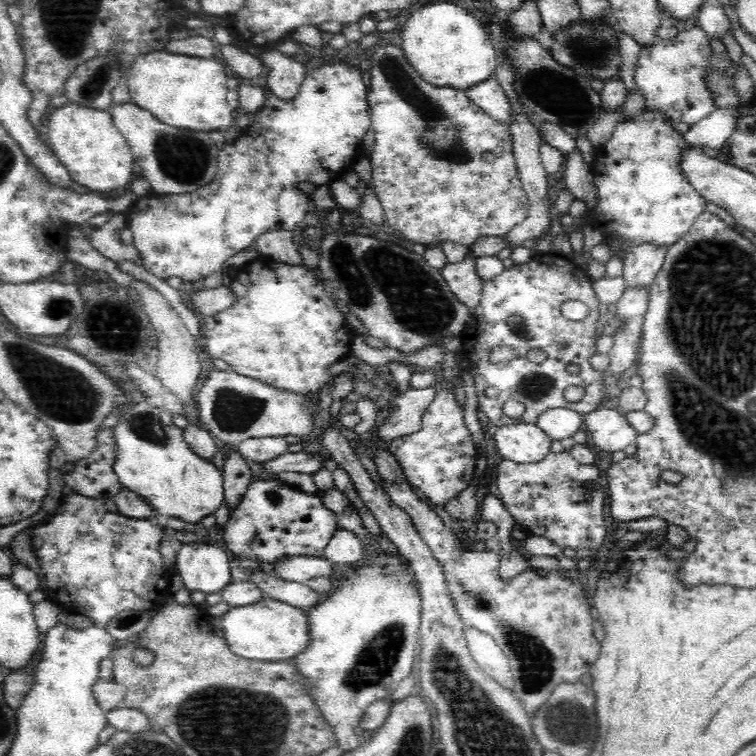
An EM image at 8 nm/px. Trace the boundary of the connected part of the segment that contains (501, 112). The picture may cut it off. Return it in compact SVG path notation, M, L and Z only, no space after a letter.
M494 77L468 88L465 94L474 104L488 112L492 119L504 121L509 128L509 120L513 117L513 108L504 89Z

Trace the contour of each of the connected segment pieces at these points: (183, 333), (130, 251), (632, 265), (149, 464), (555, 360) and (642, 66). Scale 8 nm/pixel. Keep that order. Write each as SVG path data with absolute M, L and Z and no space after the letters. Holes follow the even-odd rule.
M136 279L131 284L131 288L142 298L142 306L159 338L160 356L158 356L158 366L155 368L156 373L158 373L157 376L162 381L165 390L176 394L182 403L195 403L195 400L192 400L192 397L195 395L194 386L196 386L198 376L200 376L203 370L202 362L198 356L199 351L197 349L199 348L196 340L186 329L178 312L170 306L158 290L140 279Z
M118 212L111 219L98 228L85 227L86 238L100 254L114 262L131 260L134 264L142 266L142 257L134 243L125 244L120 239L120 230L127 228L127 213Z
M644 243L630 250L623 260L623 275L626 289L650 285L662 268L666 245Z
M145 399L140 404L127 404L119 413L120 424L110 430L115 433L118 447L114 472L124 488L136 492L162 516L175 516L194 524L214 514L225 500L223 471L192 451L170 411Z
M534 251L531 260L526 263L514 264L509 269L504 269L498 276L490 278L483 282L482 296L480 304L473 310L470 323L462 334L459 335L459 347L465 357L468 358L469 365L476 365L476 374L473 376L475 382L475 391L479 400L479 408L486 414L489 421L497 427L514 425L520 423L535 423L539 416L552 408L568 408L579 413L589 413L598 409L598 406L608 398L606 396L606 384L604 384L604 374L596 374L596 370L591 366L591 357L597 354L596 340L600 334L596 334L598 330L599 301L593 289L593 281L587 276L586 271L580 269L570 258L558 256L552 252L540 253ZM580 301L586 304L590 310L590 314L583 320L568 320L562 315L560 306L564 302ZM513 315L520 315L524 322L521 326L510 326L507 319ZM493 346L510 346L518 353L518 358L510 360L510 362L501 362L492 364L490 362L490 350ZM538 348L544 350L550 358L546 358L544 362L538 366L540 370L534 372L534 362L530 362L527 356L528 350ZM578 365L580 373L576 375L568 374L568 366ZM488 386L495 386L499 389L499 395L496 398L487 397L484 390ZM568 386L582 386L585 394L578 402L569 402L564 397L564 390ZM508 400L522 402L525 411L516 420L504 416L502 406Z
M698 26L689 30L680 31L670 39L660 39L651 47L642 47L639 54L634 79L636 88L643 92L645 106L648 109L662 110L667 113L670 120L675 122L687 122L689 125L696 124L702 117L707 117L714 112L716 107L710 99L710 92L705 87L701 73L709 65L712 68L731 69L732 79L735 65L721 62L716 53L709 47L710 36Z

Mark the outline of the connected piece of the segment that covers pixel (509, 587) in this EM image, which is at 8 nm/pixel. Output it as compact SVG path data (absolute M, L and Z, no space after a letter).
M386 445L372 446L371 458L376 464L380 476L378 484L390 497L394 504L410 515L424 544L430 547L434 558L444 566L445 586L449 598L453 600L457 614L467 628L489 634L510 661L513 674L513 692L517 699L524 705L528 717L533 718L534 713L548 700L556 686L562 683L575 683L588 675L592 664L601 654L601 642L594 637L592 629L592 616L590 608L592 603L582 594L582 585L570 582L569 578L562 578L558 571L548 572L542 568L528 568L525 572L509 579L499 576L500 553L492 550L470 550L466 544L454 536L450 527L432 511L430 504L424 499L416 497L416 489L407 479L396 457L388 450Z

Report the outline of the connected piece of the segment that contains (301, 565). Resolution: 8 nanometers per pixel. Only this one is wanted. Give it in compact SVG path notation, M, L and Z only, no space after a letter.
M296 556L295 558L284 558L273 565L276 577L302 583L305 583L306 580L310 580L313 577L320 576L330 579L330 576L334 574L332 563L323 556Z

